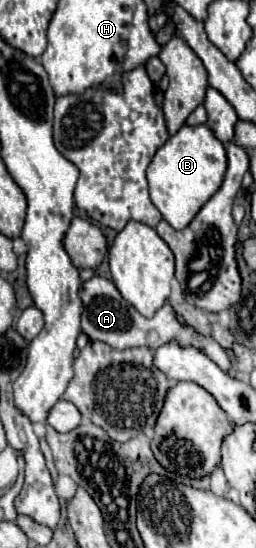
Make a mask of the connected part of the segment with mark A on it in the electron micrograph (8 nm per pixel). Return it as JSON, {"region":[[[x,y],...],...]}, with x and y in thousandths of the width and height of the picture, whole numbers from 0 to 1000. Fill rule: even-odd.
{"region":[[[391,504],[352,507],[344,515],[320,518],[313,526],[313,544],[328,551],[328,573],[320,573],[320,606],[344,609],[352,620],[398,620],[414,628],[430,628],[438,635],[484,639],[484,635],[531,635],[531,631],[578,631],[594,639],[609,639],[633,628],[656,628],[672,620],[688,620],[711,635],[727,631],[758,631],[766,639],[797,642],[828,661],[844,661],[891,686],[922,686],[930,679],[914,675],[898,653],[883,650],[875,635],[820,613],[781,609],[773,602],[758,602],[734,591],[703,591],[688,580],[688,566],[648,555],[641,562],[625,562],[625,569],[609,569],[609,577],[594,580],[563,580],[547,577],[547,569],[531,569],[531,562],[516,562],[477,540],[469,533],[453,533],[453,522]]]}

